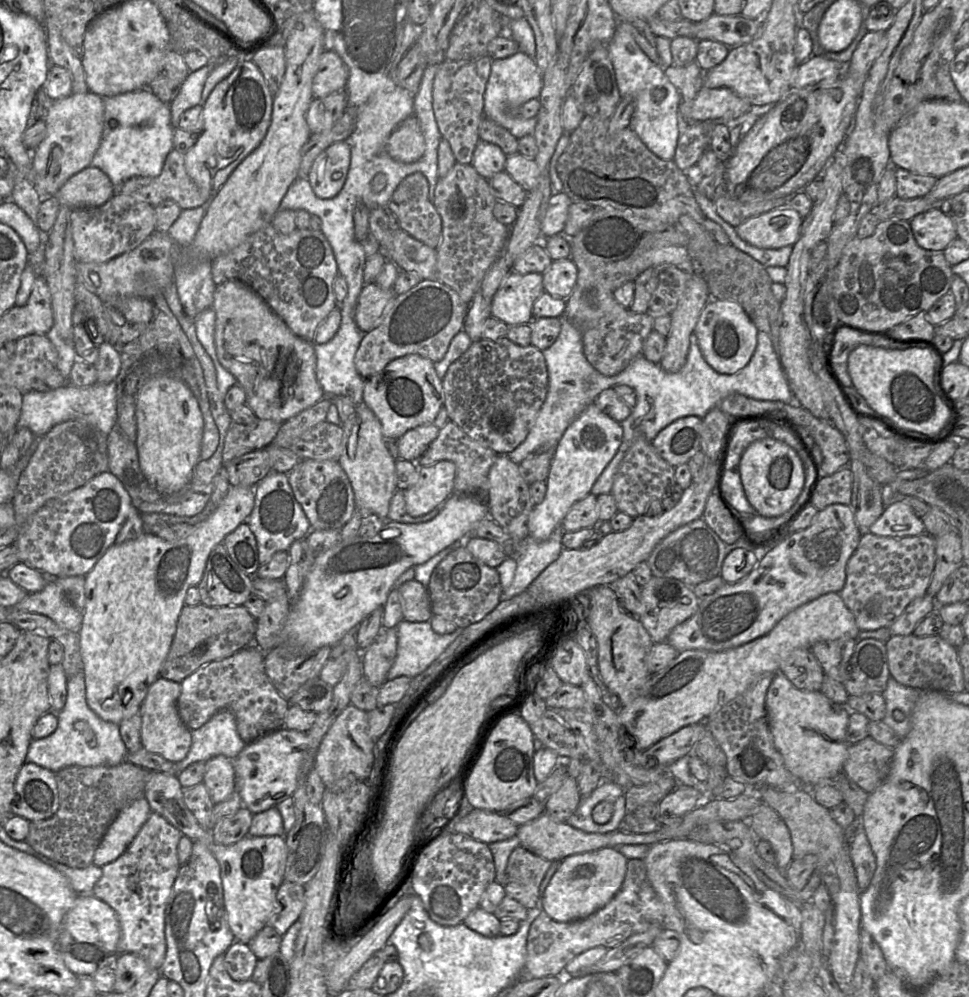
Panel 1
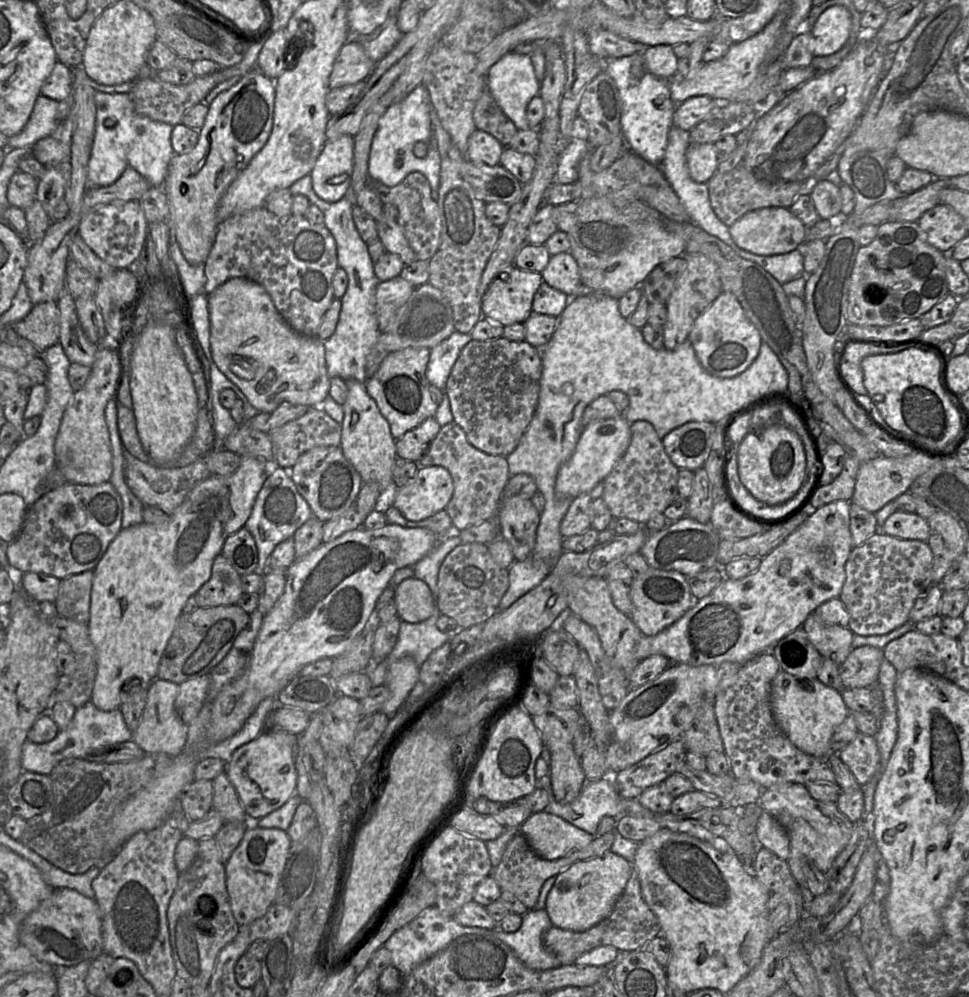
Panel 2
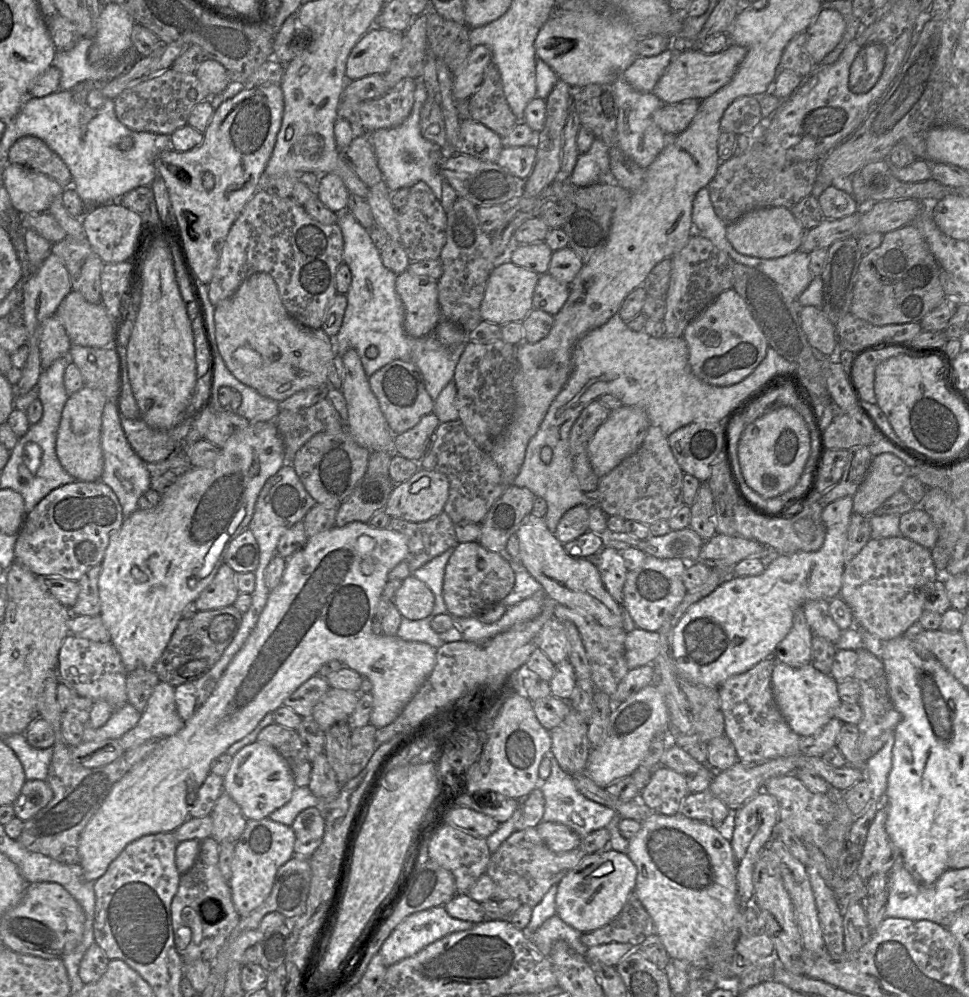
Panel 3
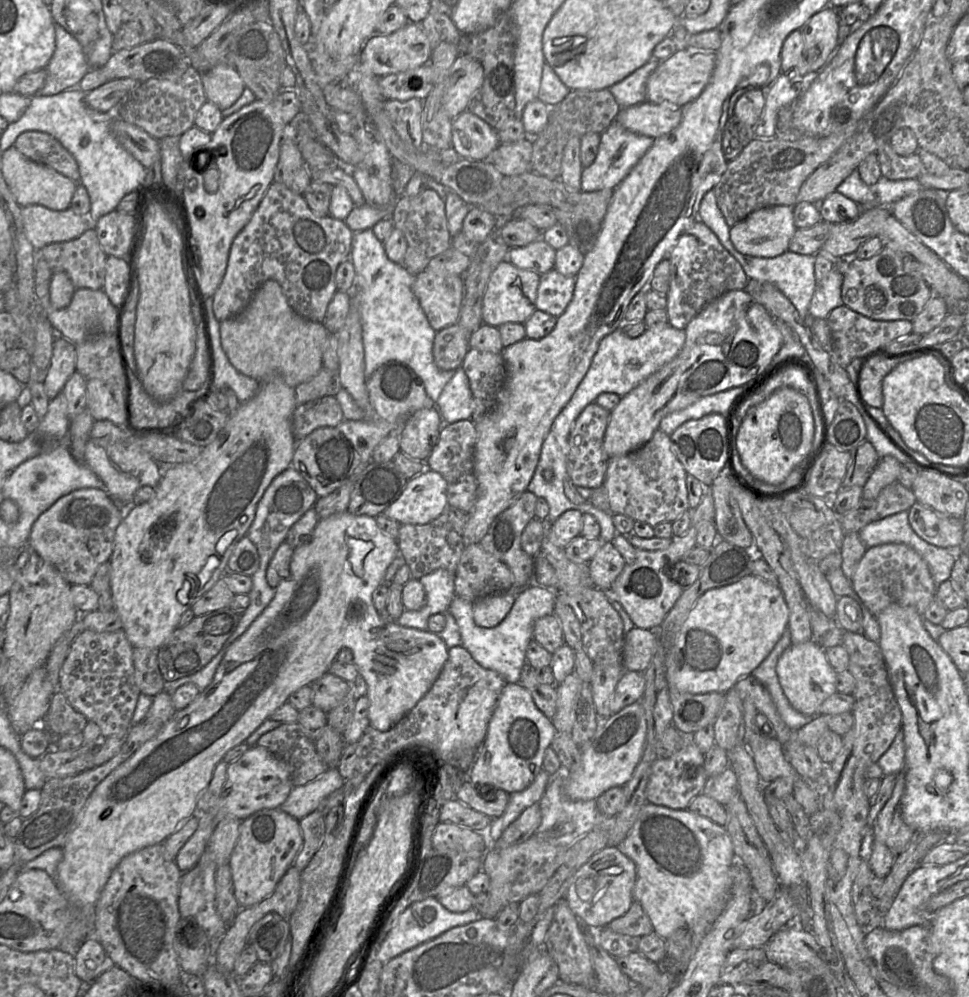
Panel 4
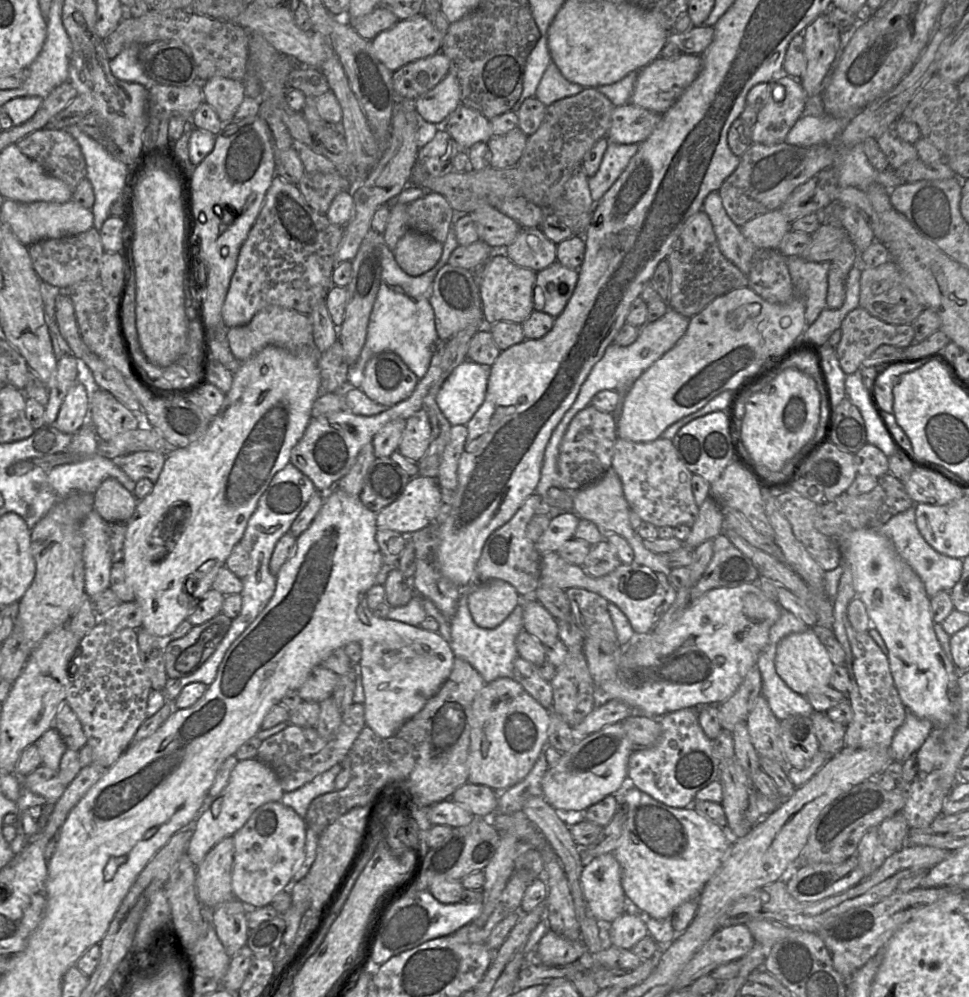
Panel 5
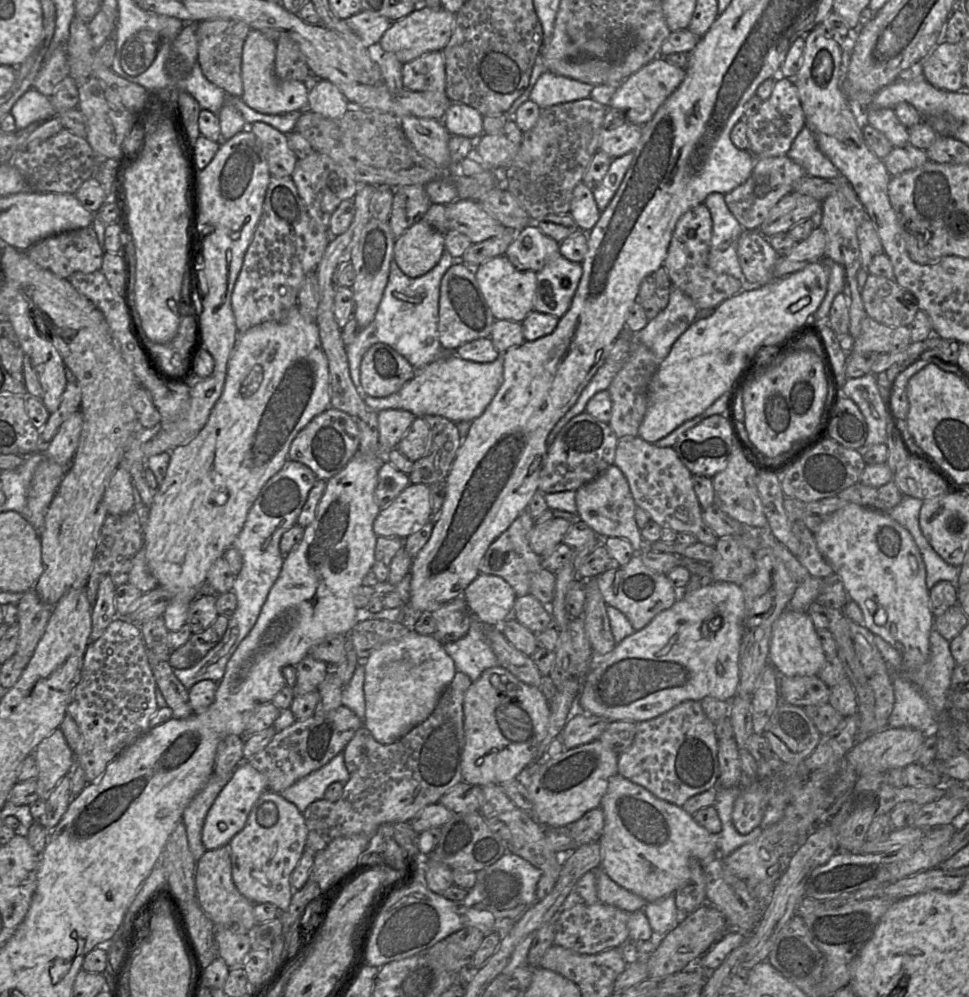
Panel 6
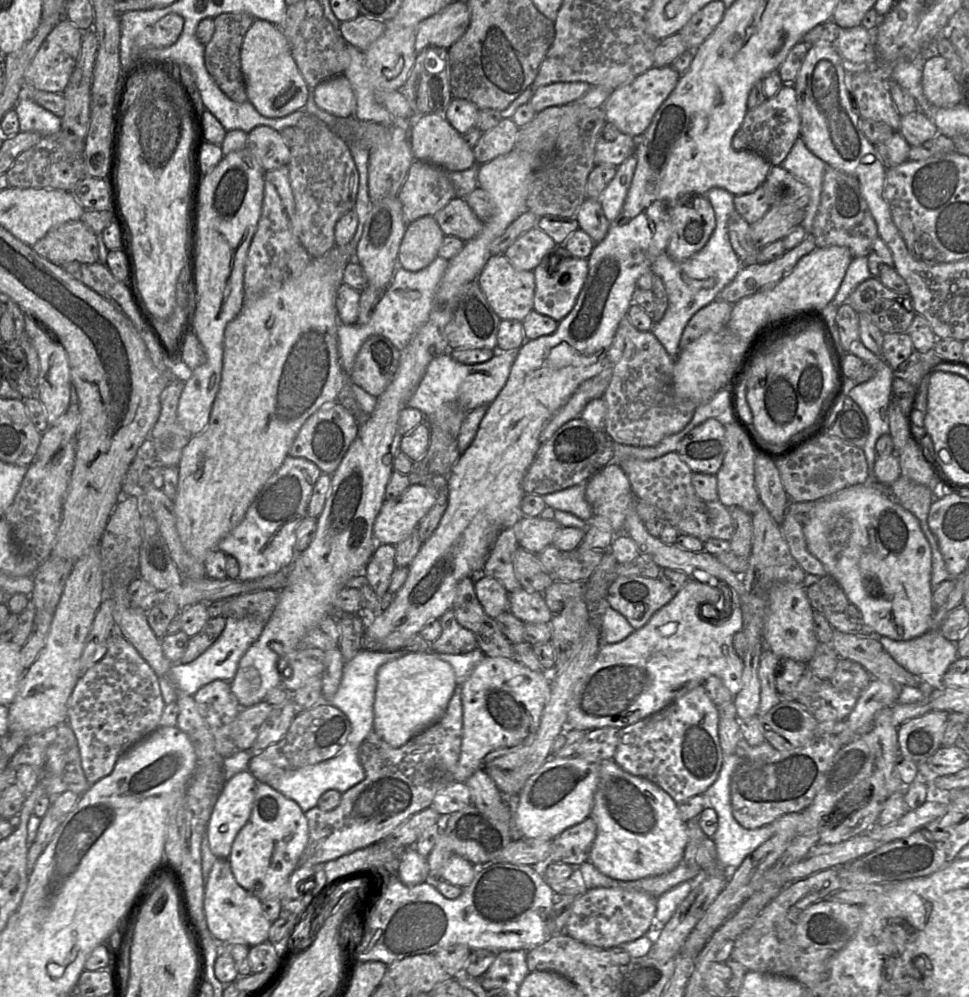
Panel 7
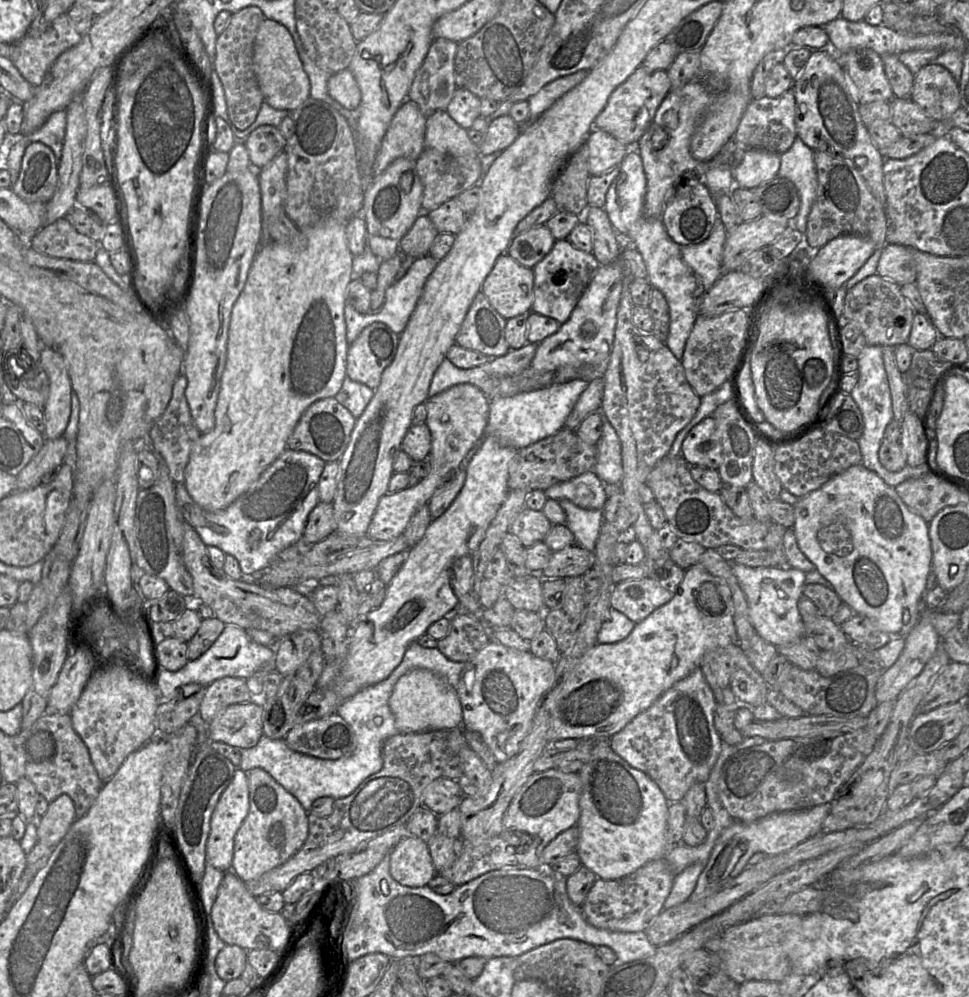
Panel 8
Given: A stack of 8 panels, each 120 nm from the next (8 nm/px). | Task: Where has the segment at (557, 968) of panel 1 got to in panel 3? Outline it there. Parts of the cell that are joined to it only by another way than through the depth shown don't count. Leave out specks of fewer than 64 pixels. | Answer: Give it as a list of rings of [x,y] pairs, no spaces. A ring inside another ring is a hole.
[[[633,890],[615,918],[594,931],[582,933],[580,940],[588,948],[610,942],[627,943],[637,948],[654,933],[653,921]]]

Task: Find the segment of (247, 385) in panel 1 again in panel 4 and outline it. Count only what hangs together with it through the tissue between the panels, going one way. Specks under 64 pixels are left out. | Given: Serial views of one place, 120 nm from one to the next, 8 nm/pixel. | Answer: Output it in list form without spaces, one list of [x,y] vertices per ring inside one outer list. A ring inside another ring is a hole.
[[[275,280],[263,282],[241,312],[220,322],[221,346],[237,371],[259,382],[280,376],[293,388],[310,380],[323,368],[323,350],[328,336],[324,324],[303,318],[289,306],[281,286]]]

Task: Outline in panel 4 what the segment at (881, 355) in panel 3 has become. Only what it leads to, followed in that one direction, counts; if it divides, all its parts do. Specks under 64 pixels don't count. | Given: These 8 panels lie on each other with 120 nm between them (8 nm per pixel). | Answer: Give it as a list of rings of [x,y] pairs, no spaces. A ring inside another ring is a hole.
[[[876,356],[862,367],[859,376],[859,384],[863,398],[868,405],[875,408],[882,408],[882,381],[884,377],[901,362],[903,362],[903,360]]]

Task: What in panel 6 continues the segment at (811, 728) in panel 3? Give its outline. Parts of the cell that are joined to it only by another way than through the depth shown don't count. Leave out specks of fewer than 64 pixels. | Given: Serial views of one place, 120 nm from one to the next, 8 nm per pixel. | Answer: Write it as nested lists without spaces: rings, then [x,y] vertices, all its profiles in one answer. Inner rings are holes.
[[[785,609],[773,622],[768,658],[781,676],[817,675],[824,666],[825,657],[816,629],[806,612]]]

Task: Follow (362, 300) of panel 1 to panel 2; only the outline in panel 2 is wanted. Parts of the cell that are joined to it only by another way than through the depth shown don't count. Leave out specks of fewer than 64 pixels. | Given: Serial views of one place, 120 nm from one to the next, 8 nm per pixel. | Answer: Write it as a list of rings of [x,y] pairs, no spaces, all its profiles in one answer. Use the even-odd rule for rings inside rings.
[[[400,276],[380,282],[375,292],[375,308],[379,330],[395,331],[399,327],[397,312],[406,304],[415,287]]]

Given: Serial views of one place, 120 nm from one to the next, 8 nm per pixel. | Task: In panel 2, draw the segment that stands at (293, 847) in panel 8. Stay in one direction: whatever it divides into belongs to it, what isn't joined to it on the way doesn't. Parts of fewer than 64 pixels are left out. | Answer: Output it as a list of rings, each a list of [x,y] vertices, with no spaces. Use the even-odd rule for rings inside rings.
[[[246,817],[244,823],[247,829],[244,836],[229,860],[225,863],[226,888],[230,908],[239,926],[248,925],[256,919],[261,918],[274,903],[280,877],[284,870],[291,846],[291,840],[286,831],[278,828],[260,828],[256,825],[258,820],[248,819]]]

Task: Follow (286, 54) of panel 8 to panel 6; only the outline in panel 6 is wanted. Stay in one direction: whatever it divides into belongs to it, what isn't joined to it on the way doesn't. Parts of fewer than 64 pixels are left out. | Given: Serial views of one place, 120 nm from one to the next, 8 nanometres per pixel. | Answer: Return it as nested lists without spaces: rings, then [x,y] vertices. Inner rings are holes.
[[[250,29],[243,45],[241,77],[243,83],[242,101],[263,114],[286,114],[308,110],[310,85],[300,81],[282,81],[275,74],[276,42],[259,30]]]

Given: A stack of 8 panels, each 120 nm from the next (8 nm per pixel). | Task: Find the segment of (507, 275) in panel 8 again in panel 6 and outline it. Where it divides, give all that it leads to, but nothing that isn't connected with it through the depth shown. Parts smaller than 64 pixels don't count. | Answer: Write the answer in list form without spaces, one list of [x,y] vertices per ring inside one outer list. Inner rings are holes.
[[[506,255],[491,258],[475,267],[479,288],[496,320],[522,322],[534,310],[536,272],[518,270]]]

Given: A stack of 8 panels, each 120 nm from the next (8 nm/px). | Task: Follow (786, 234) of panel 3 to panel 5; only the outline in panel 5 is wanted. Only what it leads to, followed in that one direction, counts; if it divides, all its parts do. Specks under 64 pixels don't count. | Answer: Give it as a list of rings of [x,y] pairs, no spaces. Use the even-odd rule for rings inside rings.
[[[775,209],[750,219],[740,231],[757,249],[778,250],[782,238],[790,231],[790,225],[780,209]]]

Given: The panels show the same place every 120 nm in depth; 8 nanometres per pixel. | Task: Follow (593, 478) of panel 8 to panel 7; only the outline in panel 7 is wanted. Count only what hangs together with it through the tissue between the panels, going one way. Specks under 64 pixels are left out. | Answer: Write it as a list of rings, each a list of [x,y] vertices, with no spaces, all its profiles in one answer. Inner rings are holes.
[[[586,482],[546,494],[543,497],[546,506],[554,510],[569,512],[578,518],[589,521],[593,517],[592,509],[585,498]]]

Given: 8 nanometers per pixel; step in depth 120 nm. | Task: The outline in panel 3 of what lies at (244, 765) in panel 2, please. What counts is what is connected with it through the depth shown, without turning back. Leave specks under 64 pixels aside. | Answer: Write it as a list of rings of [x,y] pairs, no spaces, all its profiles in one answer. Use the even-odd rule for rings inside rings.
[[[255,741],[239,750],[223,777],[223,791],[240,807],[248,821],[261,820],[287,804],[296,788],[291,770],[279,752]]]

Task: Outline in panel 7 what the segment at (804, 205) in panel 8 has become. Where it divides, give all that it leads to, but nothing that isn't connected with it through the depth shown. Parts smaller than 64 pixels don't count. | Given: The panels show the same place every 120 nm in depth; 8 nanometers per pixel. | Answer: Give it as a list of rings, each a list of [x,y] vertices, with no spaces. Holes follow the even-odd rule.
[[[798,137],[780,166],[810,188],[810,200],[804,208],[805,217],[801,225],[807,234],[811,234],[812,224],[820,205],[822,180],[827,164],[814,155],[802,138]]]

